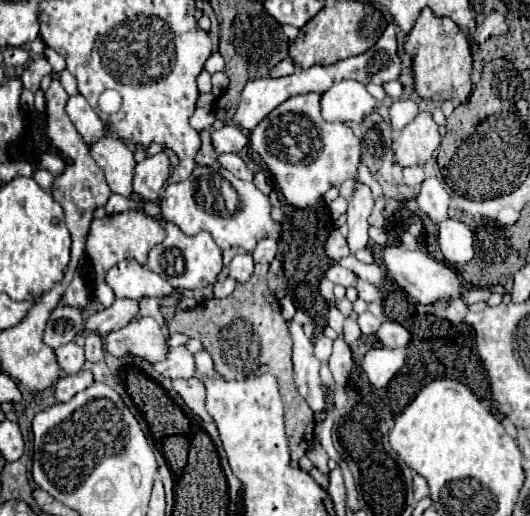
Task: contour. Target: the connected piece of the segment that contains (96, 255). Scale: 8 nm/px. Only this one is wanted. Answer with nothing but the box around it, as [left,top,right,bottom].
[87,209,165,279]

